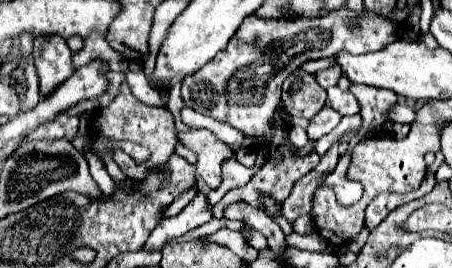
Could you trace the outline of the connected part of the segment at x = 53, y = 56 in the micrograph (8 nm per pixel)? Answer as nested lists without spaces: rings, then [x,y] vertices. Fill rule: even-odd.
[[[37,38],[35,42],[35,68],[39,74],[41,98],[53,94],[61,82],[73,76],[73,52],[63,38]]]

